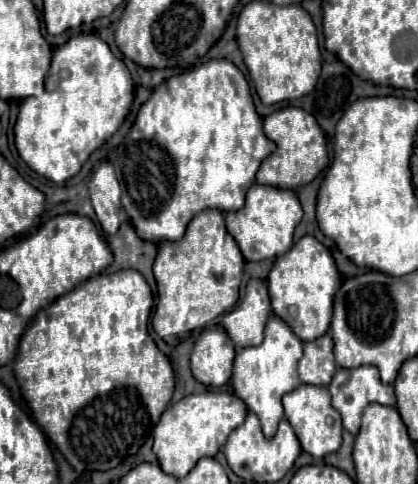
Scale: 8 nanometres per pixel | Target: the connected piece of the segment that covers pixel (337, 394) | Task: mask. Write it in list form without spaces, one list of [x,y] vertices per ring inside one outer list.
[[[362,365],[362,367],[354,367],[354,369],[338,369],[336,375],[332,377],[332,383],[330,383],[328,391],[332,395],[332,407],[342,415],[344,429],[348,429],[352,435],[358,433],[362,411],[368,403],[396,405],[394,387],[380,381],[380,371],[374,365]]]

